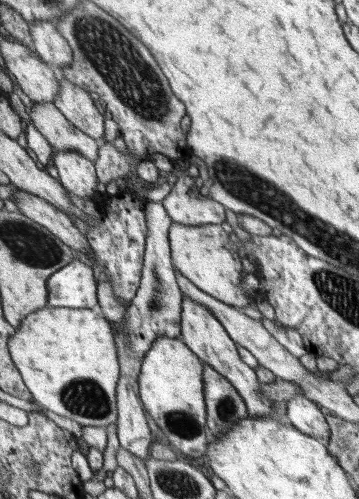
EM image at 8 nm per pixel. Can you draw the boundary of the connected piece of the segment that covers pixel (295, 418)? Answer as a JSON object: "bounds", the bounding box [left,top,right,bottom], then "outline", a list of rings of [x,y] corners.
{"bounds":[283,394,330,438],"outline":[[[301,394],[285,401],[286,412],[283,418],[299,429],[299,432],[315,438],[329,438],[330,430],[319,407]]]}

